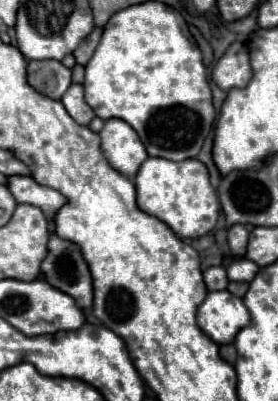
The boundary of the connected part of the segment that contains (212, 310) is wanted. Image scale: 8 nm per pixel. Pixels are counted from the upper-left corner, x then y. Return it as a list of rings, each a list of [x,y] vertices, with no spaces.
[[[210,291],[198,307],[198,327],[218,345],[232,343],[250,315],[240,297],[230,291]]]

